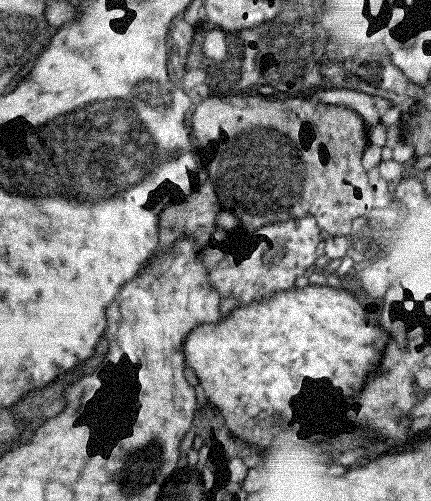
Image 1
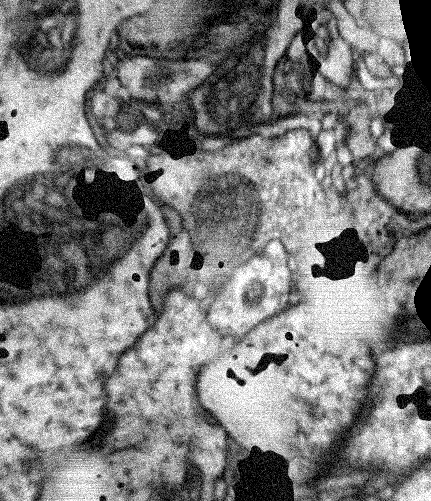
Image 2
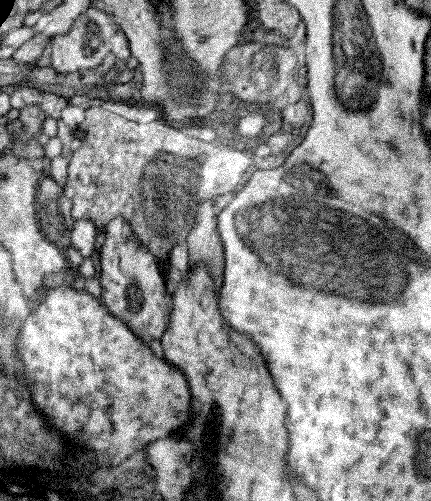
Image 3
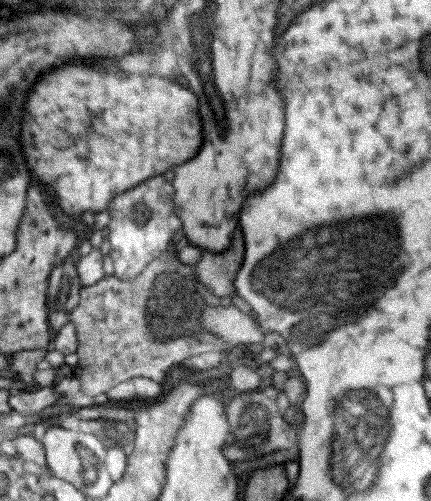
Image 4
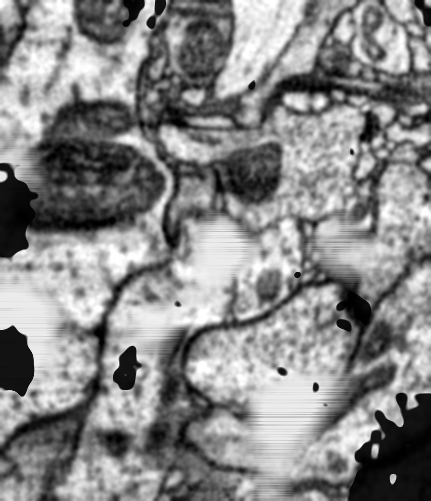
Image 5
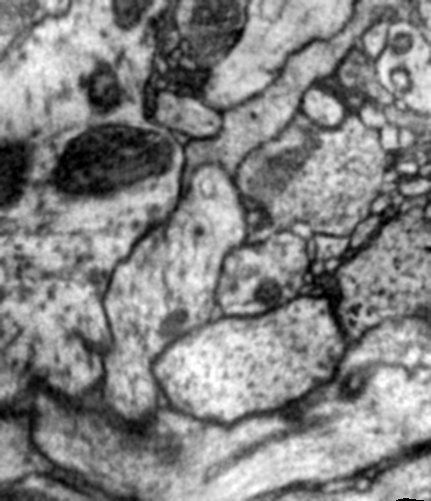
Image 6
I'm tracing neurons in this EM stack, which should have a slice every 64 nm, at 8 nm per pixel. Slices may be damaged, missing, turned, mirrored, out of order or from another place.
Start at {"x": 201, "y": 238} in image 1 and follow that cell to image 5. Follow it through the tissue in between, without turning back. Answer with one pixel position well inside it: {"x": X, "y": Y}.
{"x": 196, "y": 191}

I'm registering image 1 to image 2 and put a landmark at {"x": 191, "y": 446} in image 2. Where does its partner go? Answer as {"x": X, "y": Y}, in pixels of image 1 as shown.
{"x": 162, "y": 408}

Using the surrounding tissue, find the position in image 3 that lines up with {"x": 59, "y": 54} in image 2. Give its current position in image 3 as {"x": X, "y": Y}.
{"x": 341, "y": 78}

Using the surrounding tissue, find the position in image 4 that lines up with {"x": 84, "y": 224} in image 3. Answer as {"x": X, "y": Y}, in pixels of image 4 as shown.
{"x": 90, "y": 279}

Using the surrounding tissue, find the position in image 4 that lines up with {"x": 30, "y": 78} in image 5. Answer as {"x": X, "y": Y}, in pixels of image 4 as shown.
{"x": 401, "y": 336}

